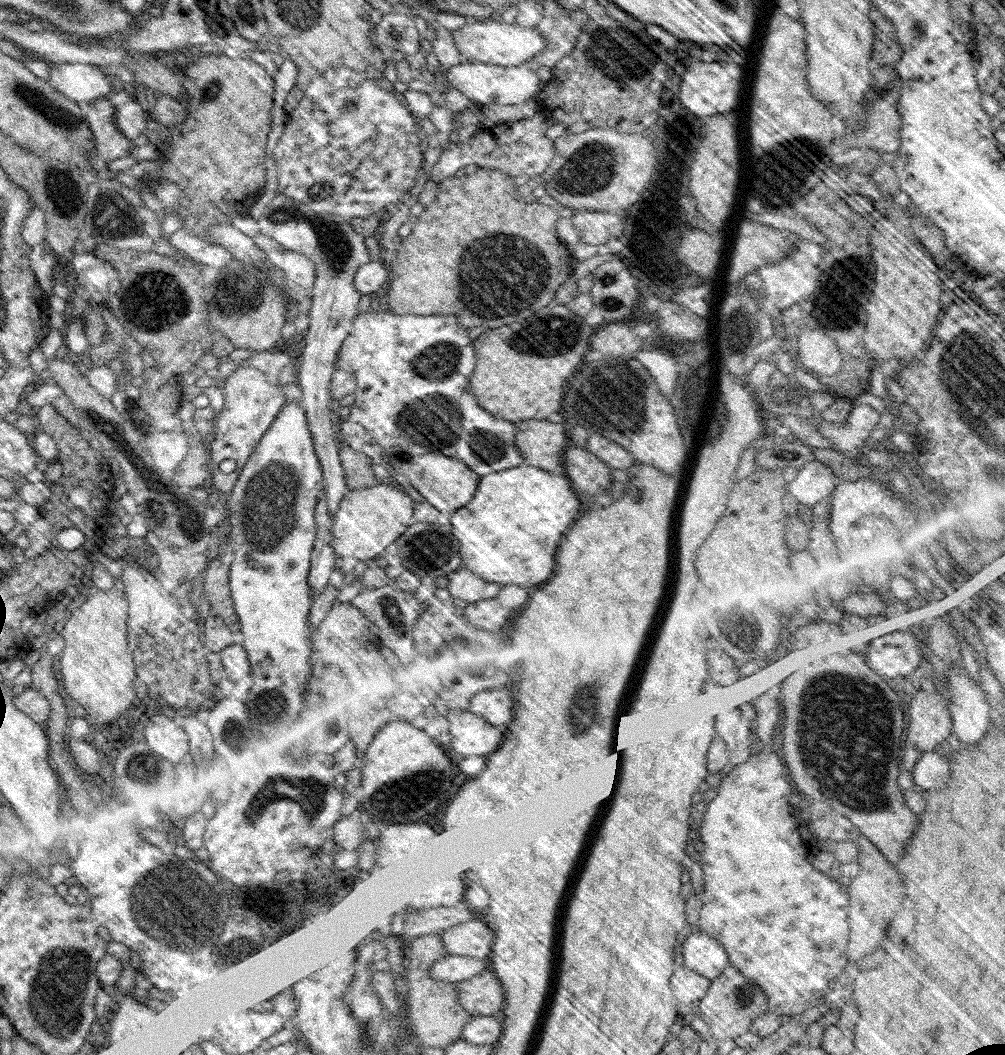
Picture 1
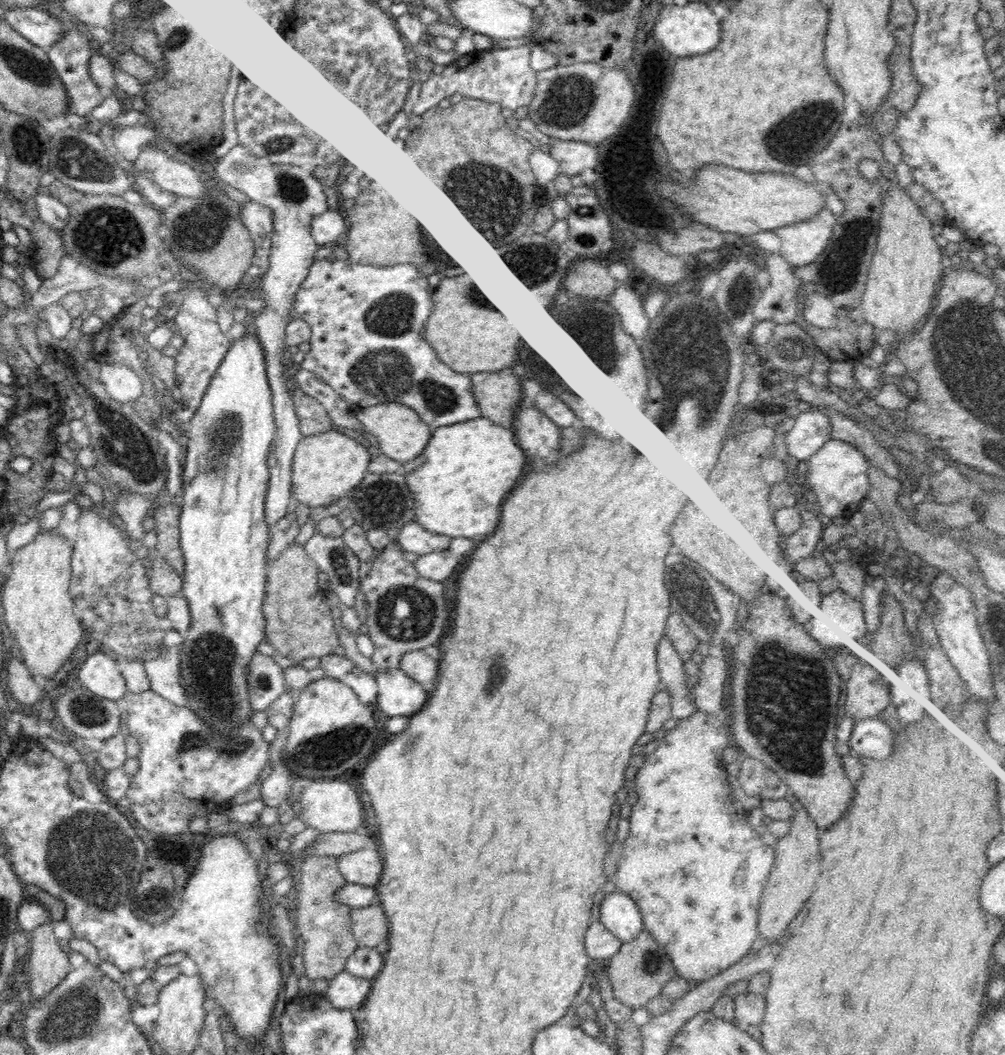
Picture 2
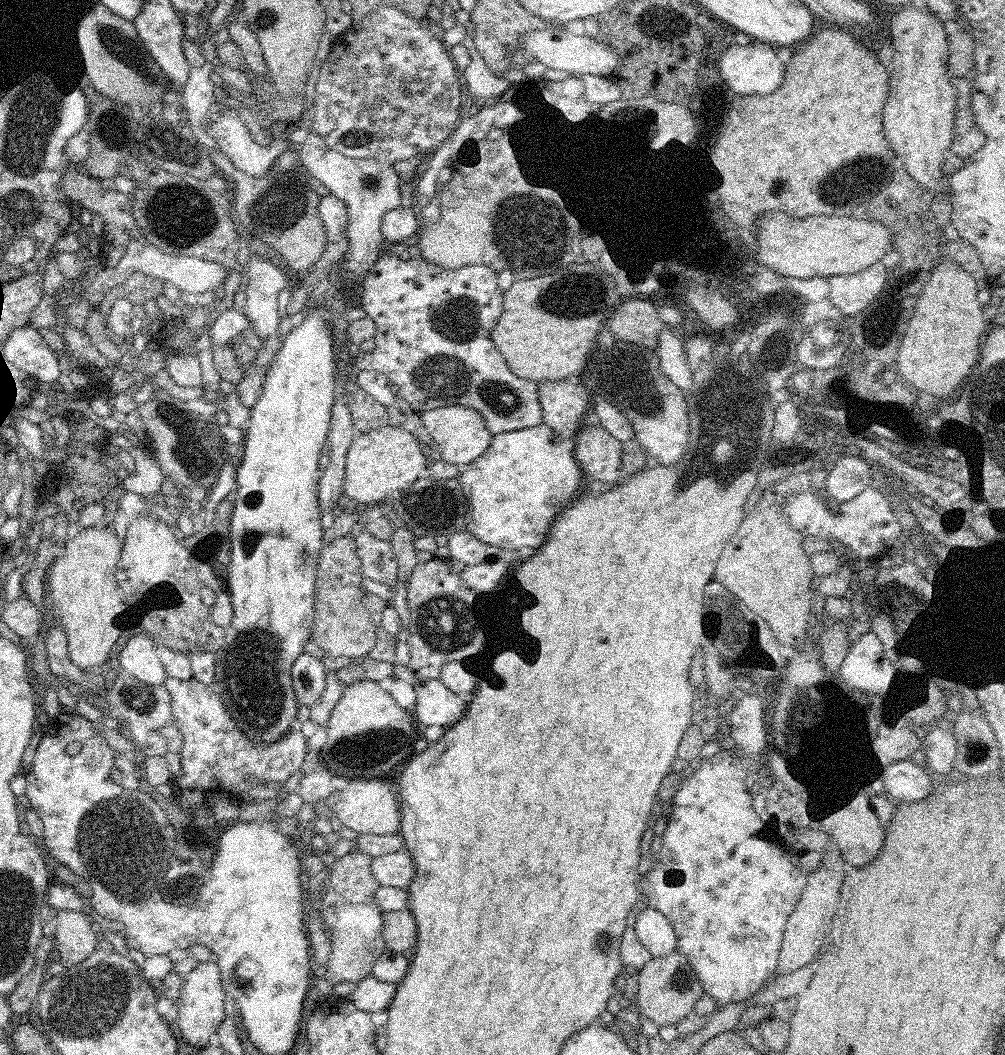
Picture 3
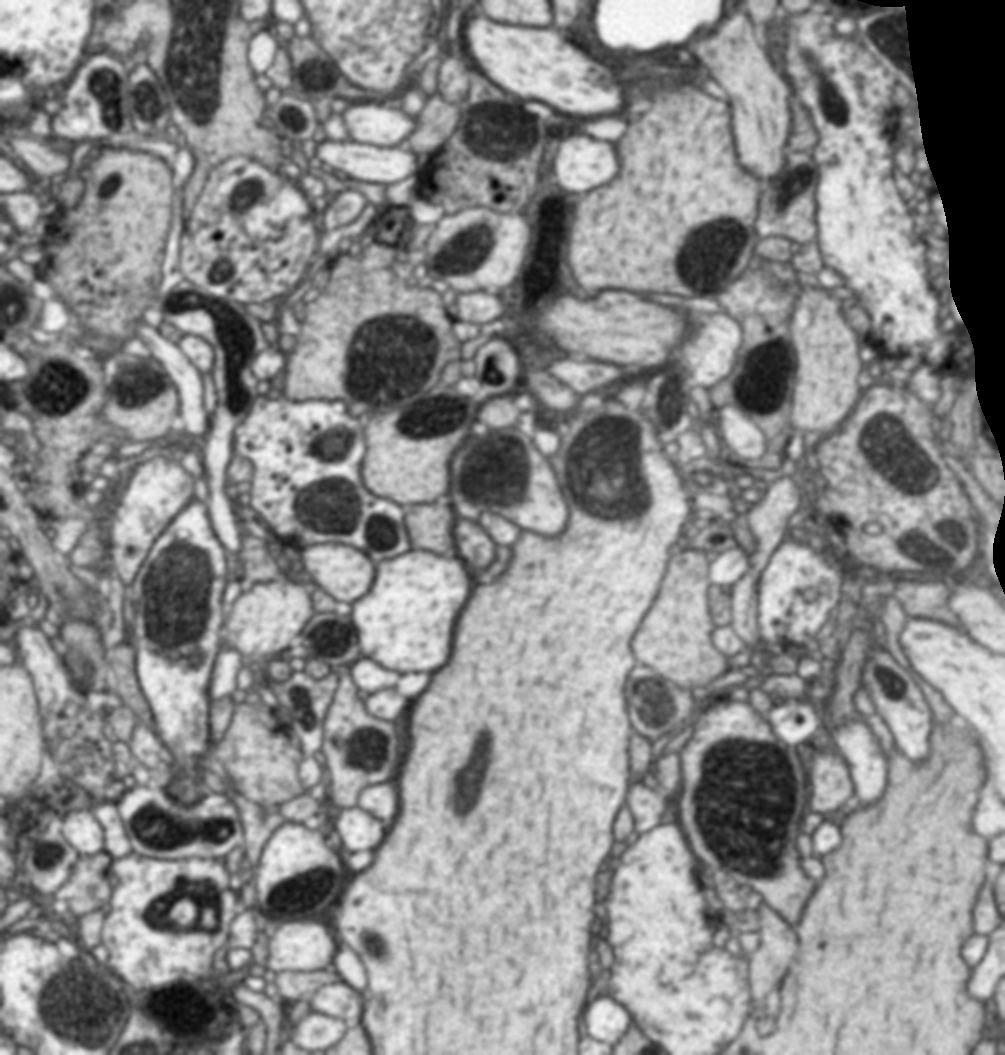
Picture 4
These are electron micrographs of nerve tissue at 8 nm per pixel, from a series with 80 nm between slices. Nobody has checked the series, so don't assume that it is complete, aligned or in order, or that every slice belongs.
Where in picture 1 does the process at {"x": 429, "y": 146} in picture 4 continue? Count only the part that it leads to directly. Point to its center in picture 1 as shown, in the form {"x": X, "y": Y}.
{"x": 560, "y": 27}

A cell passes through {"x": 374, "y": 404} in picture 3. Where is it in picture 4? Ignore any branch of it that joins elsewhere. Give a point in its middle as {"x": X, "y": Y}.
{"x": 259, "y": 566}

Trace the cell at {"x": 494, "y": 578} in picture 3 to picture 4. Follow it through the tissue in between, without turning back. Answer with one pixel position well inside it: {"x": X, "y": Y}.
{"x": 387, "y": 704}

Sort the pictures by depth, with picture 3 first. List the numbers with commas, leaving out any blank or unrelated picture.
3, 2, 1, 4

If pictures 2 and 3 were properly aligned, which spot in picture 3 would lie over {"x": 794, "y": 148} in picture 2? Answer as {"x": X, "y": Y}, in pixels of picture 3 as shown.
{"x": 844, "y": 194}

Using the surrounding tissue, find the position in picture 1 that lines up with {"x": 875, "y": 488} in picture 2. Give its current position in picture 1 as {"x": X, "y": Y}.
{"x": 898, "y": 535}

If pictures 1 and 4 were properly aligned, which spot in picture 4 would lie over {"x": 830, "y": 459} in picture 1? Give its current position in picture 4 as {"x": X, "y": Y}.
{"x": 755, "y": 540}

